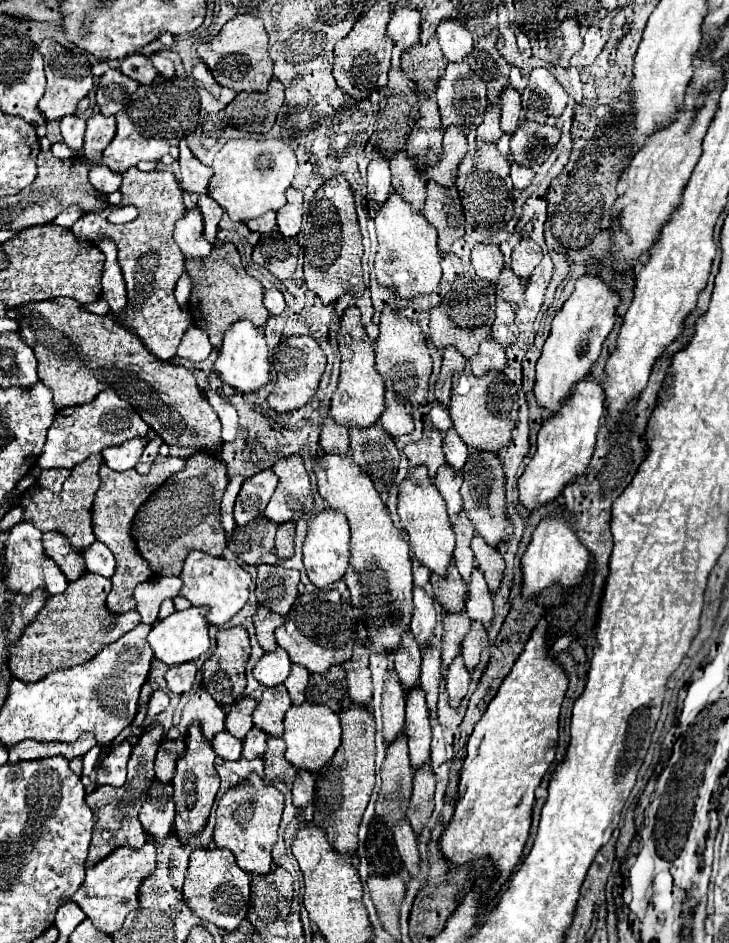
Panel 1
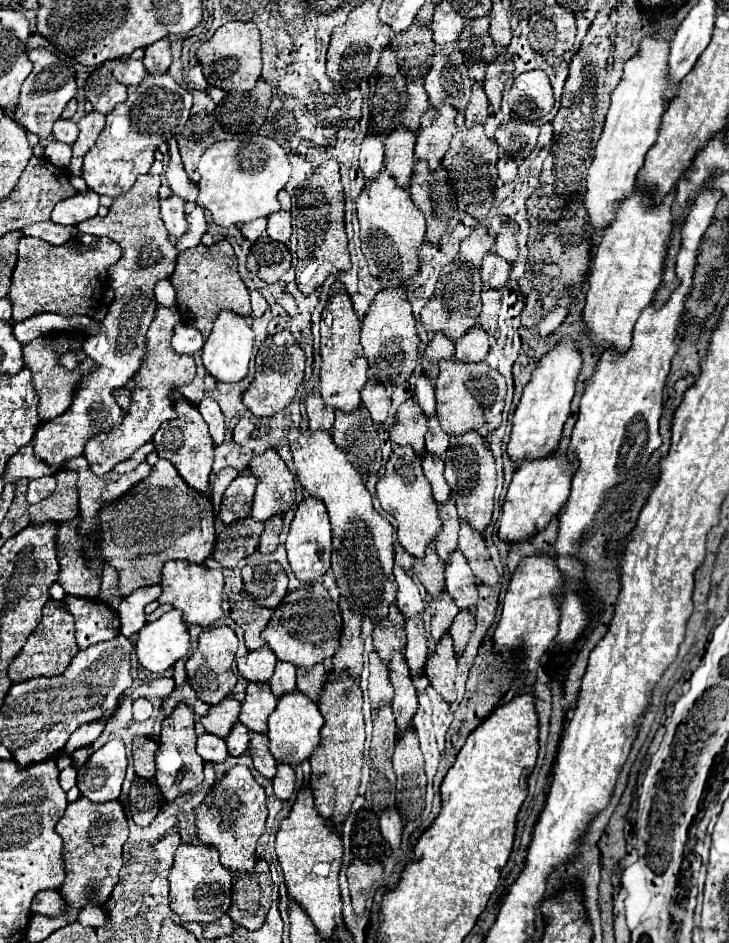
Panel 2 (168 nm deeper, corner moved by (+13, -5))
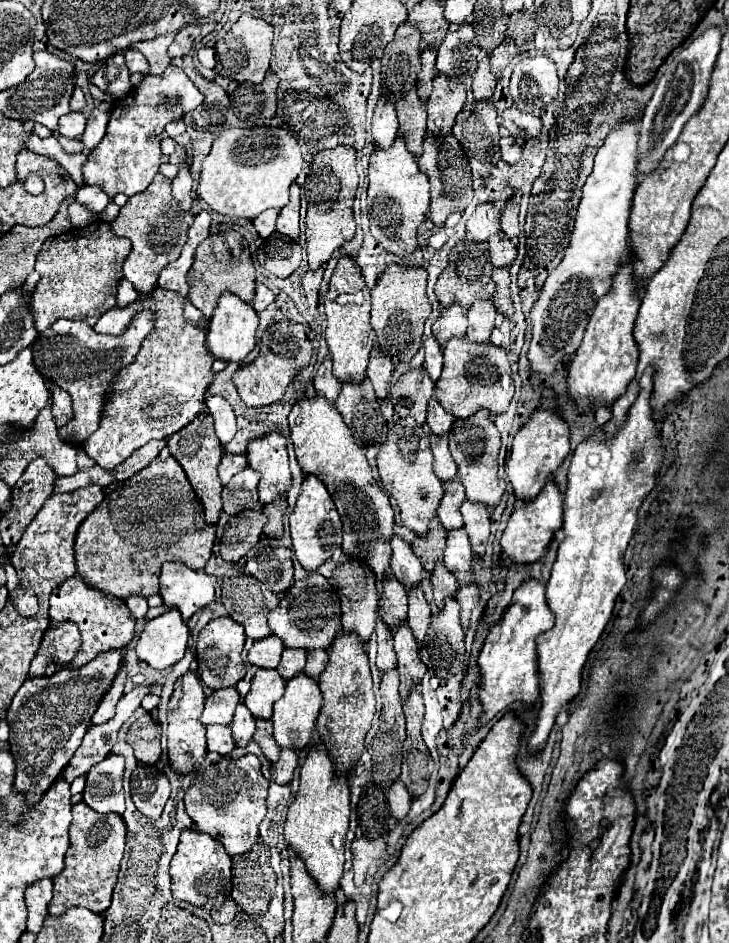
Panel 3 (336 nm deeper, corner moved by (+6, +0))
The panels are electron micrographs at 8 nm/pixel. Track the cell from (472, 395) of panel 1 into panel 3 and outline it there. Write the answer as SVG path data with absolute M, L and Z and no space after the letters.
M450 338L444 346L444 368L436 384L438 402L454 416L472 416L478 408L486 408L494 414L506 412L514 396L514 382L510 374L510 362L504 348L492 342L470 342L464 338Z

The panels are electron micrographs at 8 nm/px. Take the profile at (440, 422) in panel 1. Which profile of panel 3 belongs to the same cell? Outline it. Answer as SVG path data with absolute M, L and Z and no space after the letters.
M428 336L426 342L424 342L424 348L426 348L426 360L424 360L424 366L430 374L430 378L436 382L440 372L442 372L442 348L440 344L436 342L434 336Z

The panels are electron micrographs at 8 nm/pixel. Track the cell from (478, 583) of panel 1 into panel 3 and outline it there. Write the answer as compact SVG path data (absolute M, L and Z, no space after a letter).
M452 530L446 538L444 564L458 582L472 582L472 548L464 530Z

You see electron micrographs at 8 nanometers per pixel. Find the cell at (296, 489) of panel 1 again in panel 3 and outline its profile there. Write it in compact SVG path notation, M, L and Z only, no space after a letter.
M268 432L260 438L250 440L246 456L248 456L248 466L262 474L258 484L258 494L262 504L270 504L270 500L284 494L290 488L292 476L288 468L286 438L282 434Z

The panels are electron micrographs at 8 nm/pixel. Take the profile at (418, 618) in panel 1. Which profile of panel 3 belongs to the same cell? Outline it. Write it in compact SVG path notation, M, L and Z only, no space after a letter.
M394 534L392 540L390 540L390 546L392 546L392 558L390 558L390 570L392 570L392 574L406 588L412 588L412 586L420 584L422 566L418 562L418 558L414 556L410 544L406 540L402 540L398 534Z

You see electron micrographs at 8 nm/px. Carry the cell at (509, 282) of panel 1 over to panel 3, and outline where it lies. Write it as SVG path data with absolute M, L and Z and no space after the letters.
M498 232L498 234L490 236L488 246L490 246L490 254L492 254L492 264L494 266L510 266L514 262L516 244L504 232Z

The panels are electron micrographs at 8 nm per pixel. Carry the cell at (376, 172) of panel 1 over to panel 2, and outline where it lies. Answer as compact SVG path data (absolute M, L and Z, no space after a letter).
M365 137L361 143L359 167L367 181L373 181L383 171L383 141L379 137Z

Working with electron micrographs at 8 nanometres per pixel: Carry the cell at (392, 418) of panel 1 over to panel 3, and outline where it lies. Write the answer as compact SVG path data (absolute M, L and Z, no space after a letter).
M374 346L372 352L370 352L370 364L368 364L366 376L370 378L370 382L372 382L378 398L386 398L392 370L394 370L394 366L392 366L390 358L384 356L384 352L378 346Z

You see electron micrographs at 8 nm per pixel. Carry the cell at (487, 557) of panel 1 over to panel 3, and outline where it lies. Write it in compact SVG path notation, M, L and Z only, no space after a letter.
M464 500L460 506L460 512L464 516L464 528L470 536L472 542L472 550L478 556L484 556L484 548L490 536L490 514L488 508L484 504L472 502L472 500Z

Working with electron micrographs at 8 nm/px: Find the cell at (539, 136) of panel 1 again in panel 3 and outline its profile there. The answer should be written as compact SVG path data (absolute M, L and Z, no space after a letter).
M510 108L502 114L502 126L508 130L510 136L514 136L518 140L518 144L524 144L528 138L536 136L542 130L542 122L538 116L534 114L526 114L520 112L516 108Z

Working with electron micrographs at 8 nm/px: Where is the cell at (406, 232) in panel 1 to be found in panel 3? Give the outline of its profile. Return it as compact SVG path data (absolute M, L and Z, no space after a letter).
M396 136L388 150L374 150L368 168L368 212L370 212L370 232L380 242L380 246L398 256L406 256L416 250L416 230L426 220L430 204L430 182L424 172L420 172L416 158L406 150L402 136Z

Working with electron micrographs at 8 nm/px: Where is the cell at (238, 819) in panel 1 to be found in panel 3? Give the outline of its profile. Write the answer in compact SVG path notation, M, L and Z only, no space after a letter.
M246 754L238 760L230 760L224 766L224 758L194 774L190 788L186 790L184 804L188 816L196 828L214 836L230 856L244 854L258 840L258 824L266 816L268 780L260 772L260 760L254 754Z

